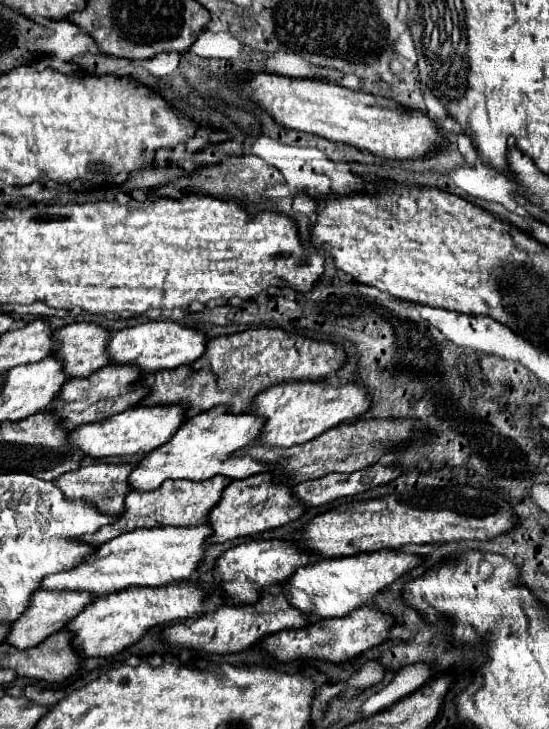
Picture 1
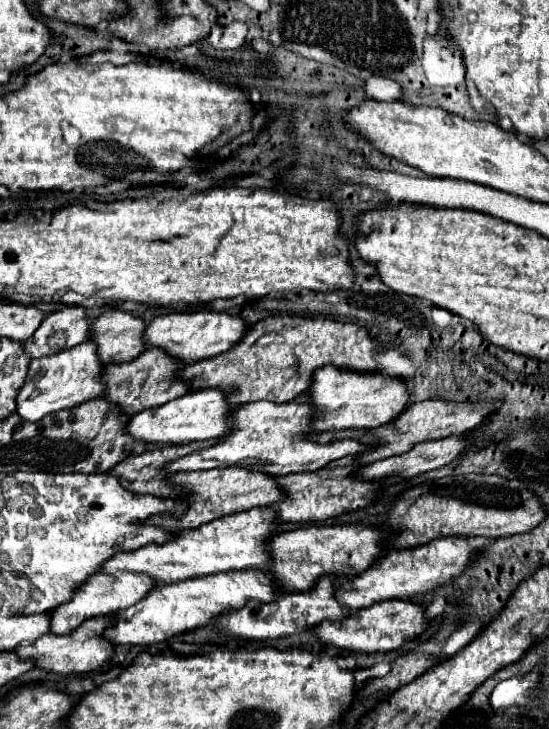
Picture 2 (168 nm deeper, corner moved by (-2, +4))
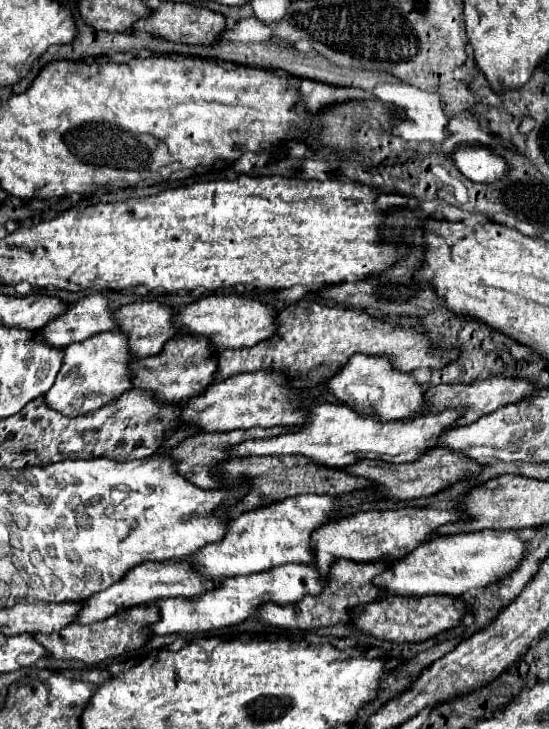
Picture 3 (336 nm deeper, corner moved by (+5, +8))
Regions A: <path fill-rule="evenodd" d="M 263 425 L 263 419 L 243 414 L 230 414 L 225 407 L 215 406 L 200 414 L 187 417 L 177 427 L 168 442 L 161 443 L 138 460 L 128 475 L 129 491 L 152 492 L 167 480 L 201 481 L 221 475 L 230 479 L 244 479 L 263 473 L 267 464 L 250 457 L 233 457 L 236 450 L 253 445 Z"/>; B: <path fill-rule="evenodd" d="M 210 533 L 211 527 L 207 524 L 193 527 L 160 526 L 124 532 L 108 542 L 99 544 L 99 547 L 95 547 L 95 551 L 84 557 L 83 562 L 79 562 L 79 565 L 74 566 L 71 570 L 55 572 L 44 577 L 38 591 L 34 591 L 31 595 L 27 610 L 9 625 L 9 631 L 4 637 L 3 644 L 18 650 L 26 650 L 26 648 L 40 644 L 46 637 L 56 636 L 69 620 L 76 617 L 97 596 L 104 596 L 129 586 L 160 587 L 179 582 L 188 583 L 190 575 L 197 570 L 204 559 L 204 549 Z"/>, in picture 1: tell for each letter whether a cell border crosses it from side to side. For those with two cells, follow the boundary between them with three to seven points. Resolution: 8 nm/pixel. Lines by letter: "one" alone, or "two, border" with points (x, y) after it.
A: one
B: two, border (39, 589), (85, 591), (94, 596)

